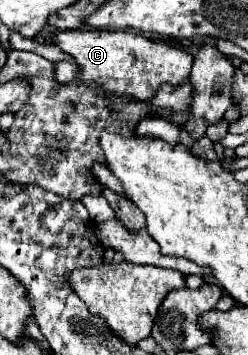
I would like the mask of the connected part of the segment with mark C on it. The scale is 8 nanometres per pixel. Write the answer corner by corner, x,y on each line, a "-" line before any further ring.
66,30
54,34
54,44
70,54
76,66
66,62
56,64
58,82
96,82
98,86
114,94
130,94
138,100
148,100
156,96
162,84
180,86
188,80
194,58
178,46
166,42
154,42
144,36
134,36
122,30

